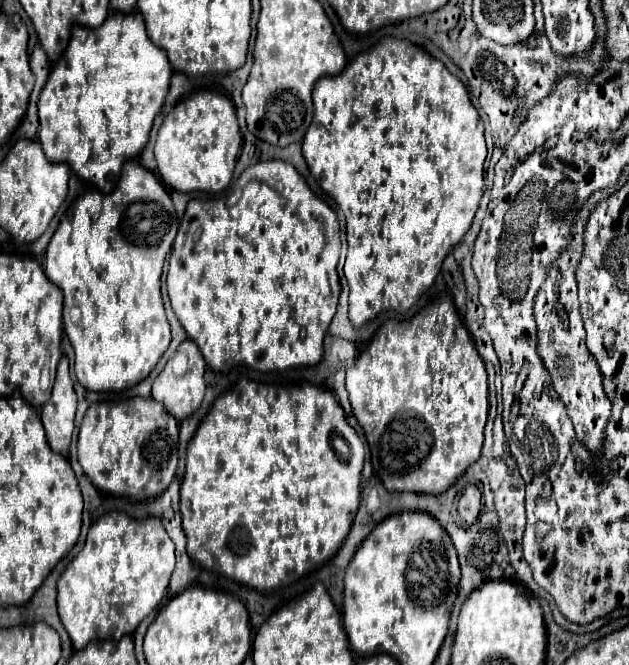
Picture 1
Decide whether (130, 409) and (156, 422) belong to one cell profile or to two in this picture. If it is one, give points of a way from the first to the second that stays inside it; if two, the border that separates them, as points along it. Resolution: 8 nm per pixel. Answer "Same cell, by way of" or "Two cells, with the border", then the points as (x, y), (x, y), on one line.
Same cell, by way of (141, 427)

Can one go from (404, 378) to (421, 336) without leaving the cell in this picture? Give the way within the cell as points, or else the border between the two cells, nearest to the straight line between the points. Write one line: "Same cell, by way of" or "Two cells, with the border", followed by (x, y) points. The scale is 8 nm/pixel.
Same cell, by way of (417, 372)

